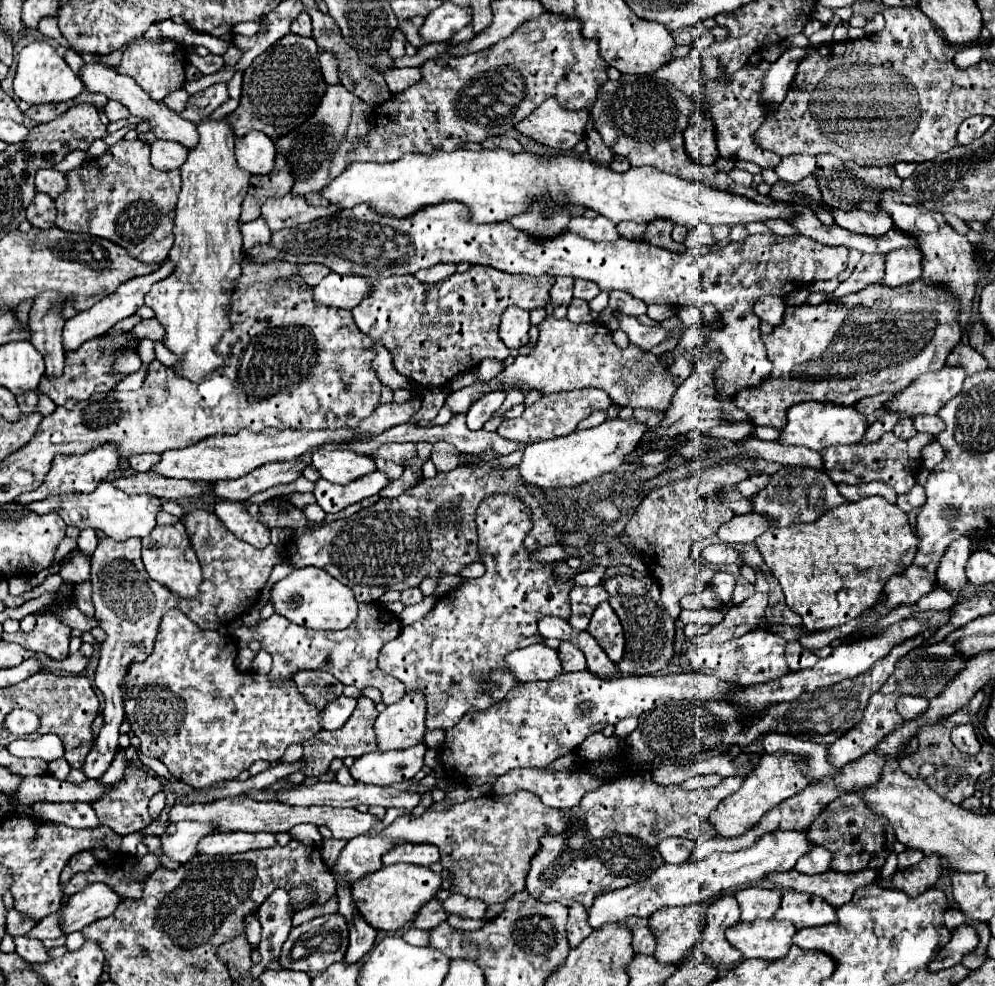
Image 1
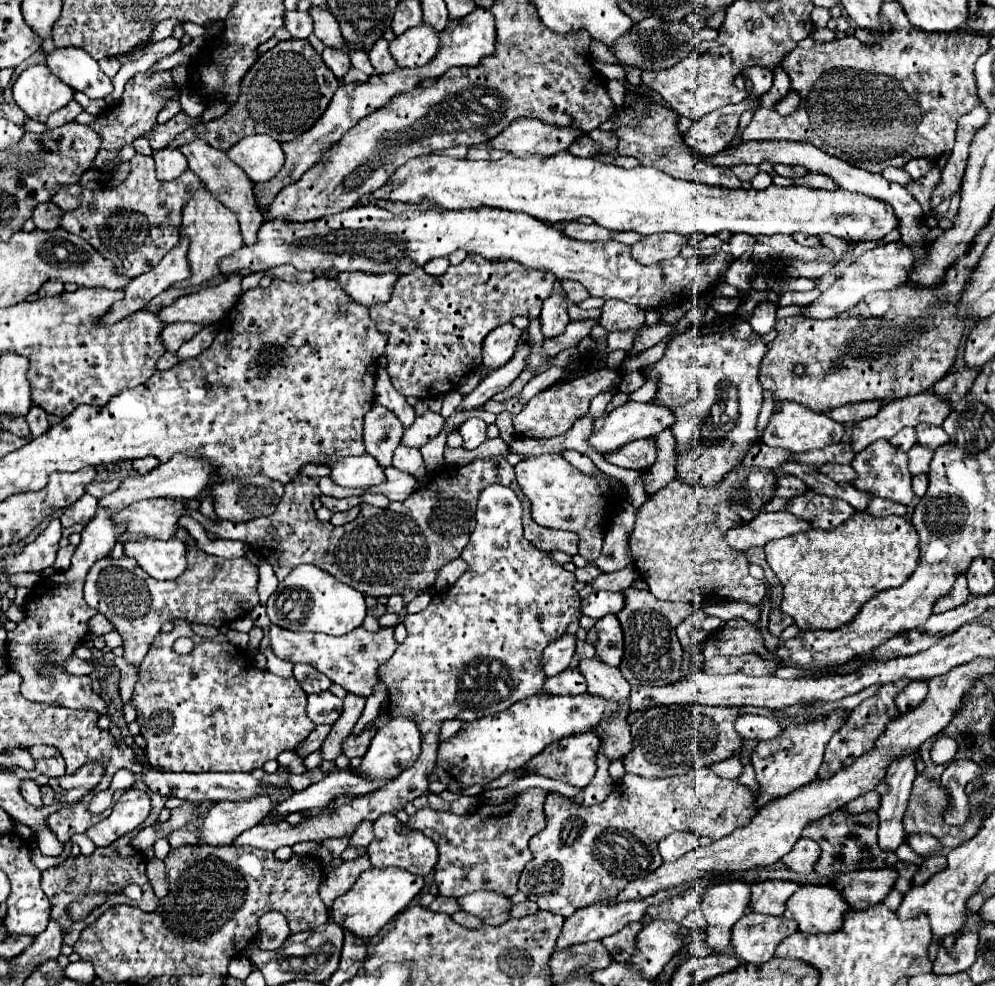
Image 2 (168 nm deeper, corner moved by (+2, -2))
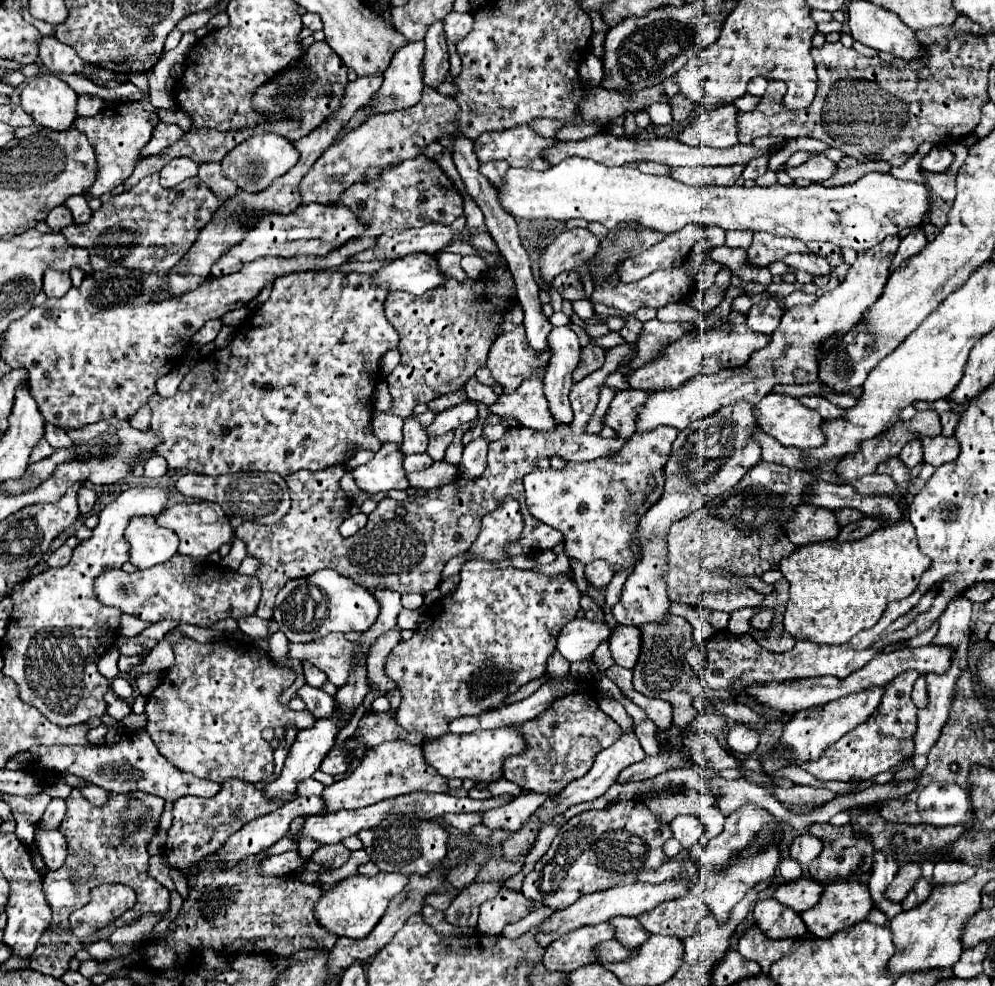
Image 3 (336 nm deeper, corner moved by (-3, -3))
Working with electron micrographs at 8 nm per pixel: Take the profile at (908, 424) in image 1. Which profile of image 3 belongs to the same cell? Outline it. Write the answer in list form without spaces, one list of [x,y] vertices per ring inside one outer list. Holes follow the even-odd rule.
[[[910,440],[910,442],[902,448],[900,456],[902,456],[902,462],[906,462],[906,466],[918,464],[918,462],[922,460],[922,446],[920,446],[920,440]]]

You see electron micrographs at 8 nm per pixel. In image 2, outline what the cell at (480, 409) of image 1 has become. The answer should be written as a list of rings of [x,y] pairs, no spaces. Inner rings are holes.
[[[469,419],[467,423],[463,423],[463,427],[459,429],[459,433],[463,437],[463,447],[477,449],[487,439],[485,429],[487,429],[487,425],[481,419]]]

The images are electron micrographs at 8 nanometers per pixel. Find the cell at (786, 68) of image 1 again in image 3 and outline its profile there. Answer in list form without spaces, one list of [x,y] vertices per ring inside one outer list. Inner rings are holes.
[[[734,104],[704,112],[682,130],[680,140],[688,146],[730,148],[738,144],[738,112]]]

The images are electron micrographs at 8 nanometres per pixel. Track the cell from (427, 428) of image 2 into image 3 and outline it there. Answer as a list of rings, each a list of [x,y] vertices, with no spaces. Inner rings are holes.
[[[452,430],[448,434],[442,434],[442,436],[430,436],[430,442],[428,442],[428,450],[426,454],[432,458],[432,460],[440,460],[444,458],[444,450],[448,448],[448,444],[452,442]]]

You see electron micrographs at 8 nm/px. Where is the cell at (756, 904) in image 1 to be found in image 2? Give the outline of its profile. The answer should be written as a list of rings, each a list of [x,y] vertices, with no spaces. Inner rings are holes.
[[[767,879],[751,885],[751,911],[763,915],[783,915],[785,901],[801,887],[797,881]]]

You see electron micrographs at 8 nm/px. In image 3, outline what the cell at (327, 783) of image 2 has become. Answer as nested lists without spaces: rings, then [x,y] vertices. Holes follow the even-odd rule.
[[[298,796],[286,804],[282,804],[278,810],[270,812],[270,814],[264,814],[264,816],[258,816],[250,822],[246,822],[236,834],[232,834],[226,844],[218,850],[218,858],[216,854],[212,854],[212,858],[218,862],[218,864],[226,864],[226,866],[234,866],[234,862],[254,854],[254,852],[260,852],[264,848],[270,848],[272,844],[276,844],[282,834],[286,834],[286,830],[290,828],[290,822],[296,818],[296,816],[312,816],[312,814],[324,814],[326,812],[326,802],[322,796]]]

